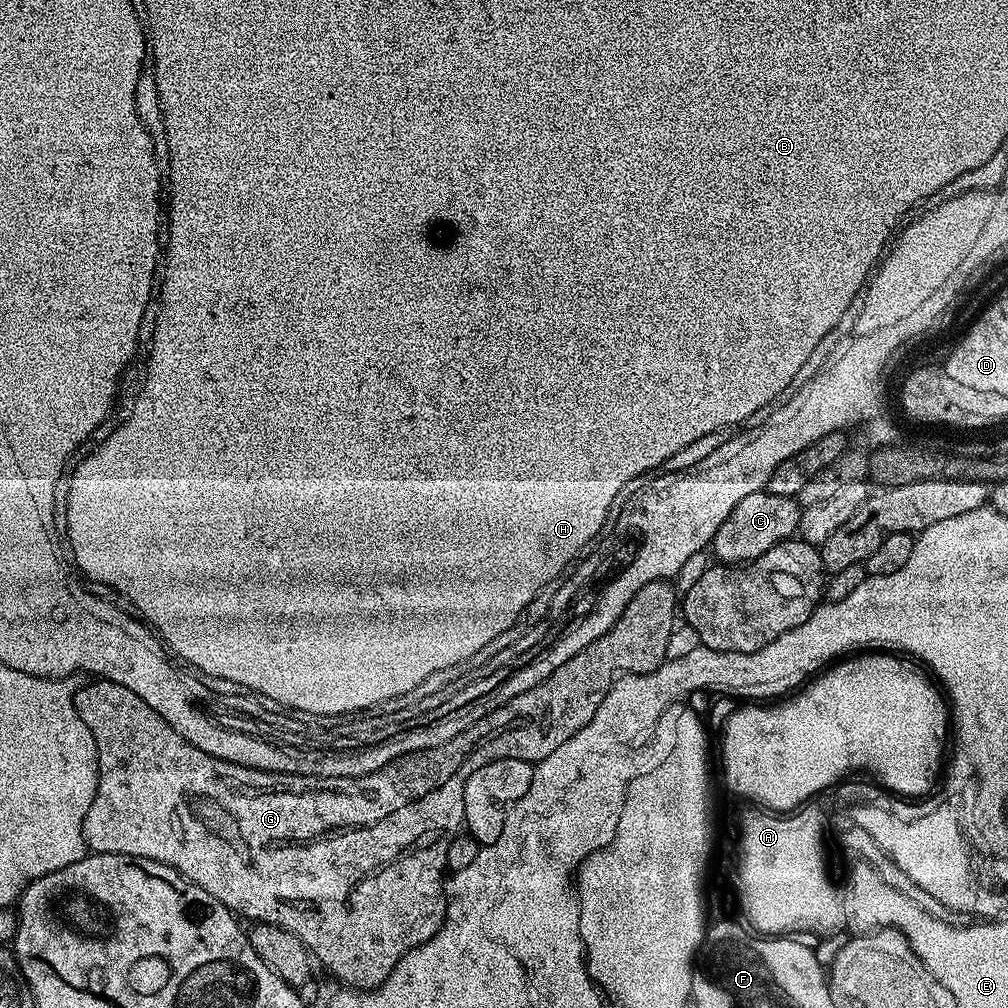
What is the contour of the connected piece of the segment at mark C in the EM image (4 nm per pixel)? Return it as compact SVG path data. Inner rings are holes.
M767 490L746 494L746 498L742 498L742 502L738 502L738 506L734 506L734 510L730 510L730 518L726 518L726 522L722 522L722 526L718 526L718 534L712 539L710 545L711 551L714 556L714 551L716 551L716 556L720 559L717 561L728 566L739 566L748 563L750 560L757 560L759 556L766 554L766 550L778 546L784 540L793 539L797 535L801 511L801 505L790 496L770 494Z

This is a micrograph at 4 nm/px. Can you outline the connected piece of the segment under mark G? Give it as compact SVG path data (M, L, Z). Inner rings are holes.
M668 580L646 582L646 586L642 586L642 590L638 590L634 594L634 598L630 598L630 602L626 606L626 610L622 610L618 622L614 622L614 626L610 626L610 630L606 634L602 634L602 638L590 642L590 646L586 646L578 654L574 654L574 658L562 662L562 666L558 666L558 670L554 670L554 674L550 674L545 680L538 682L538 686L510 698L510 702L506 702L498 710L486 714L481 720L471 724L462 734L450 738L445 744L440 744L437 748L424 748L421 752L407 752L405 756L397 756L392 763L377 767L375 772L368 772L365 776L334 776L331 774L312 776L313 774L303 772L267 772L266 770L216 758L208 754L206 750L200 750L198 746L188 742L174 726L168 724L166 718L155 712L142 698L138 698L138 694L134 694L134 690L126 690L126 686L118 686L118 682L97 679L92 682L96 684L90 685L89 688L88 685L81 687L74 697L76 709L82 718L82 722L86 722L90 734L94 734L94 742L100 758L100 782L94 802L84 819L84 840L87 841L92 852L130 854L138 858L157 860L170 865L171 868L176 868L187 880L192 880L198 886L202 886L202 890L206 890L206 894L214 894L214 898L218 898L218 902L225 904L237 917L243 918L245 921L248 919L248 922L276 924L280 928L285 928L287 932L294 933L308 947L309 953L319 963L321 960L338 979L344 980L340 982L345 985L356 990L379 988L382 982L386 982L386 978L392 973L394 966L398 966L398 962L407 952L422 946L430 938L434 938L434 934L438 934L438 930L444 924L444 915L446 914L444 886L446 869L448 868L447 847L450 846L450 842L453 842L456 836L461 834L465 827L463 788L466 786L467 779L479 767L486 766L487 763L494 762L495 759L516 758L531 762L541 760L546 758L546 754L558 750L558 746L562 746L562 742L574 738L574 734L578 734L578 730L582 730L582 726L586 726L590 722L590 718L594 718L598 706L602 706L602 698L606 698L606 694L617 676L646 674L658 670L664 665L665 660L667 660L666 646L670 642L671 632L678 627L676 616L678 620L677 589ZM502 724L504 724L502 734L488 740L482 748L478 748L474 754L470 754L470 758L466 758L466 752L472 748L472 744L478 738L482 738L484 734L488 734L490 730L494 730Z

